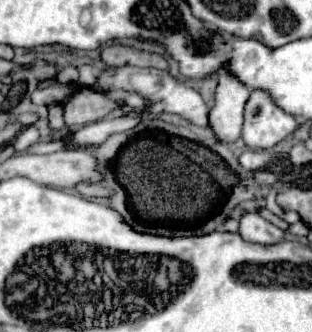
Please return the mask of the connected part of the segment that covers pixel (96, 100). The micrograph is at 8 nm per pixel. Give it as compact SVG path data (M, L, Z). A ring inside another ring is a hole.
M82 87L80 91L74 93L74 97L70 97L64 103L64 119L66 125L74 129L74 127L84 127L88 123L96 123L116 109L120 109L116 101L110 101L102 93Z

